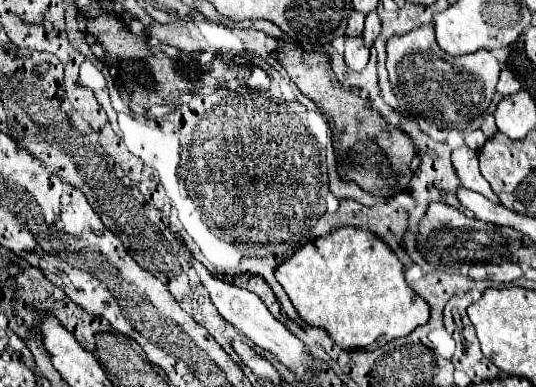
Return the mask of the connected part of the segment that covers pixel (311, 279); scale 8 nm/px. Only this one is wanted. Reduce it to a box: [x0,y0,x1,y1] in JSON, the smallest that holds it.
[275,227,431,351]

